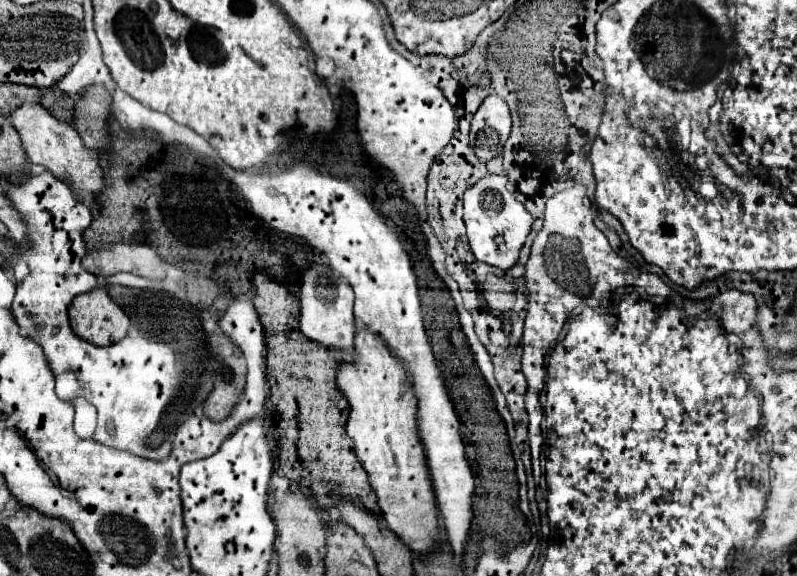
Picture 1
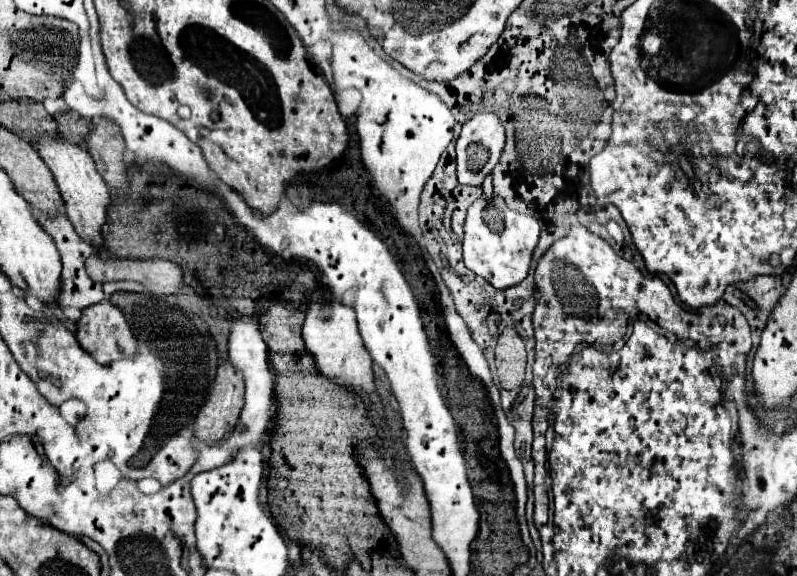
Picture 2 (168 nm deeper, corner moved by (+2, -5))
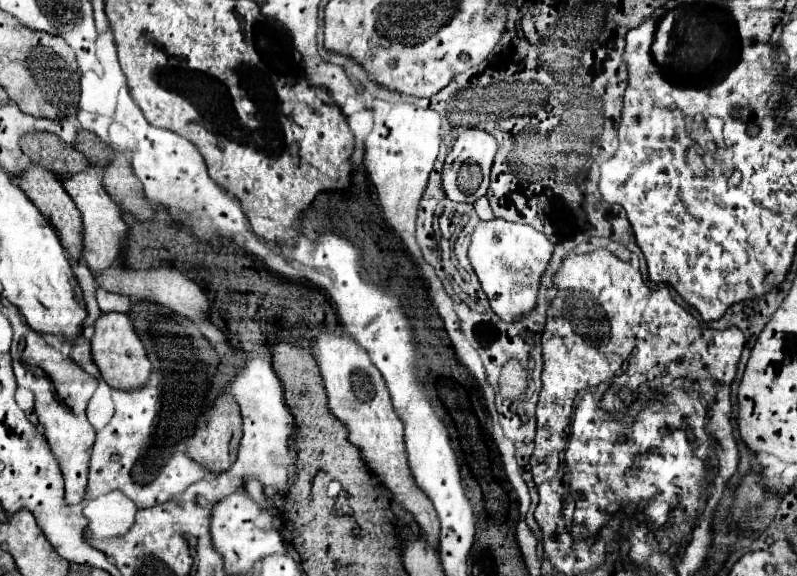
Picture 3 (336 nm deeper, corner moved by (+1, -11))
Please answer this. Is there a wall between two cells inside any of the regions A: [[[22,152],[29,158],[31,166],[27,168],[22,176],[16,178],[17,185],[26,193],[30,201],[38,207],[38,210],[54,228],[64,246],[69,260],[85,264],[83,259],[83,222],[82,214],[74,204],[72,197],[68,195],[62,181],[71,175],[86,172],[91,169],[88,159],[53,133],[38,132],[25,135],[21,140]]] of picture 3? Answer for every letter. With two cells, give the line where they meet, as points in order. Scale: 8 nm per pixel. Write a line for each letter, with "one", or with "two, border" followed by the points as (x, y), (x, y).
A: two, border (31, 164), (45, 168), (61, 182)

